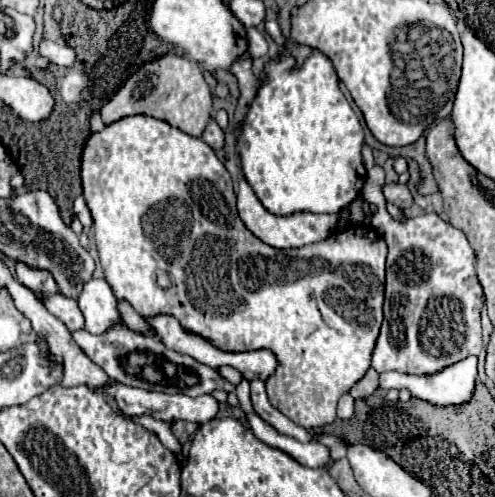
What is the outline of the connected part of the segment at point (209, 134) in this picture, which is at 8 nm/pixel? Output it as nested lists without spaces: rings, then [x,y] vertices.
[[[210,118],[208,126],[206,126],[204,134],[202,134],[202,140],[204,140],[210,148],[214,148],[214,150],[220,150],[220,148],[224,146],[224,132],[222,132],[222,128],[216,124],[214,118]]]

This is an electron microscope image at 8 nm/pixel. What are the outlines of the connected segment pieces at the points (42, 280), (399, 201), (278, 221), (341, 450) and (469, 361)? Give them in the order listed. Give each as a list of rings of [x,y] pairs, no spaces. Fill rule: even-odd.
[[[16,264],[16,272],[18,272],[18,282],[26,288],[30,288],[40,302],[46,302],[50,296],[54,296],[56,292],[56,282],[52,280],[52,276],[48,276],[48,272],[44,270],[34,270],[28,268],[26,264]],[[44,294],[44,296],[40,296]]]
[[[388,184],[384,190],[386,190],[386,200],[392,202],[392,204],[396,204],[398,208],[410,208],[410,206],[414,204],[408,186],[402,186],[402,184]]]
[[[244,178],[240,180],[240,190],[238,190],[238,214],[240,214],[242,222],[246,224],[246,228],[256,238],[260,238],[264,244],[274,246],[274,248],[298,248],[298,246],[306,246],[312,242],[320,242],[332,234],[332,230],[336,228],[336,218],[338,218],[336,214],[310,214],[310,212],[298,212],[292,216],[270,214],[260,204],[254,190],[248,186],[248,182]]]
[[[322,436],[318,442],[322,442],[324,446],[330,448],[332,460],[338,460],[338,458],[346,456],[346,444],[340,438],[336,438],[336,436]]]
[[[468,356],[452,366],[446,366],[442,368],[440,372],[436,374],[402,374],[402,372],[382,372],[380,374],[380,386],[382,388],[408,388],[410,394],[414,398],[420,398],[420,400],[426,400],[430,404],[438,404],[438,406],[458,406],[458,404],[464,404],[470,400],[472,396],[472,390],[474,390],[474,380],[478,376],[478,370],[476,370],[476,356]]]

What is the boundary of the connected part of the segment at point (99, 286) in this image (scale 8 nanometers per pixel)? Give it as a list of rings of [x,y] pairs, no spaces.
[[[92,278],[88,284],[84,284],[78,304],[86,318],[86,330],[92,334],[104,334],[110,328],[124,324],[124,318],[118,310],[118,300],[104,278]]]

